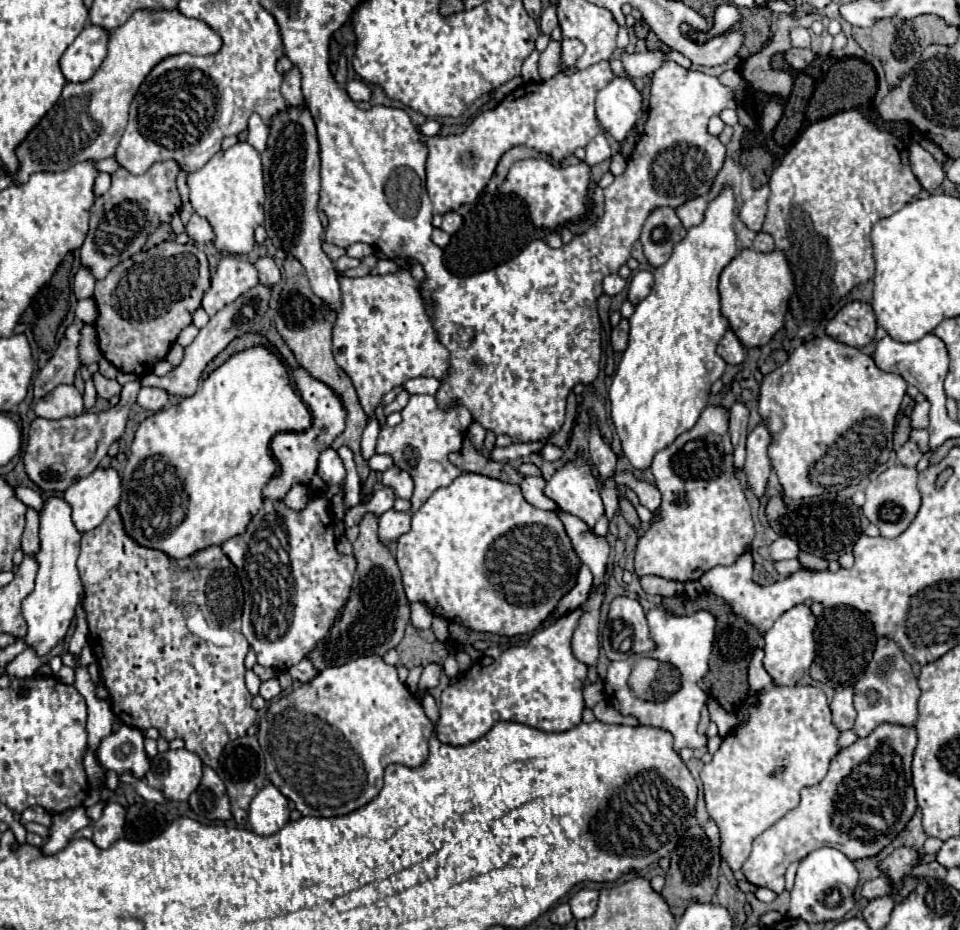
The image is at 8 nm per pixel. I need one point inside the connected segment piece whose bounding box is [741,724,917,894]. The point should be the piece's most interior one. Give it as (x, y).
(866, 798)

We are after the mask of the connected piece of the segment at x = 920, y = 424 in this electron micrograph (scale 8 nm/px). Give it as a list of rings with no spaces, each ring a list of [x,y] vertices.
[[[919,402],[911,412],[911,426],[913,428],[927,428],[929,426],[929,402]]]

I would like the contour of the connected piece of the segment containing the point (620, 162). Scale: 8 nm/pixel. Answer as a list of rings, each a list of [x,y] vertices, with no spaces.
[[[601,128],[601,134],[605,134],[605,138],[609,140],[609,144],[611,144],[611,172],[615,174],[615,176],[619,176],[623,170],[625,170],[625,158],[621,156],[621,144],[619,142],[615,142],[611,136],[609,136],[609,132],[605,132],[603,128]]]

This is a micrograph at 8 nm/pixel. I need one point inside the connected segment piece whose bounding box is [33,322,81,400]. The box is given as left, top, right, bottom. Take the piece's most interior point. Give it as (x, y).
(60, 370)

